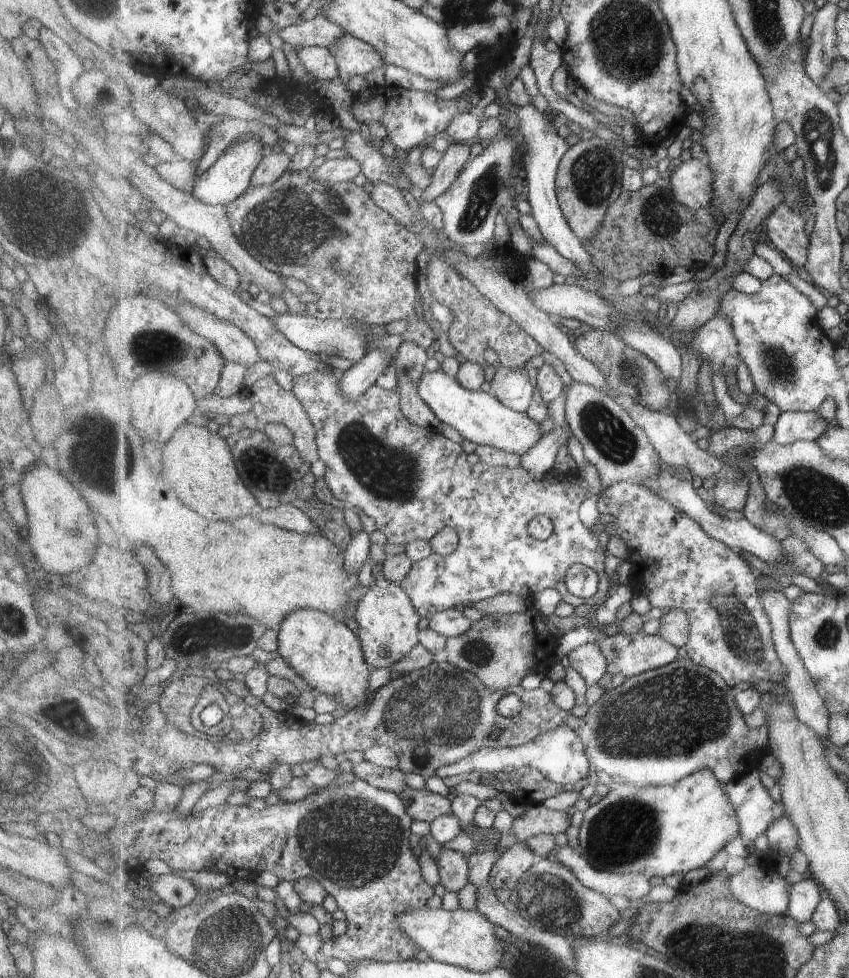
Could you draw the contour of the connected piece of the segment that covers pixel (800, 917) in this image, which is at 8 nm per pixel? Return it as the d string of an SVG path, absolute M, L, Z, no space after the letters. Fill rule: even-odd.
M806 874L803 880L792 884L790 889L790 900L788 906L788 915L793 918L797 924L811 921L811 916L815 914L821 898L821 888L819 883L811 876Z

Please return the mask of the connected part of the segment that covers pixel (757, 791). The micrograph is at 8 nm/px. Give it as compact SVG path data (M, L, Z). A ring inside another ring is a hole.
M759 769L727 782L724 790L736 807L737 818L740 819L740 837L746 842L767 834L777 818L789 817L785 804L775 802L769 790L763 786Z

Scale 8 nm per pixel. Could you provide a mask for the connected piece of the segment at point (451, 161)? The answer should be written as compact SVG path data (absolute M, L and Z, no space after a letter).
M451 142L444 152L441 164L433 170L433 184L422 192L421 198L425 201L434 201L442 195L458 179L461 171L469 163L469 158L471 158L469 143Z

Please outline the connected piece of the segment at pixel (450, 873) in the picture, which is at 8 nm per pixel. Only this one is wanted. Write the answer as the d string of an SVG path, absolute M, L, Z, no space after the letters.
M432 843L430 853L434 856L442 878L442 886L448 892L459 892L469 884L467 855L451 849L438 848Z

